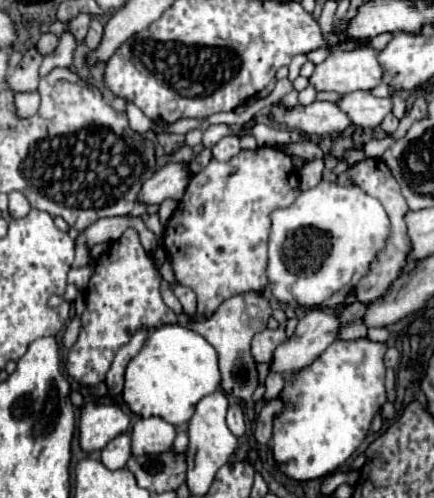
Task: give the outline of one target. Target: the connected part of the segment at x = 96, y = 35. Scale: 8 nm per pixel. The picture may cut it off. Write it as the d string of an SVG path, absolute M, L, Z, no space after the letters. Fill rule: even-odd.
M94 17L92 23L90 23L90 29L88 29L88 35L86 35L86 45L88 45L88 49L96 49L96 47L100 45L100 41L102 41L102 35L104 35L104 27L102 27L102 23Z

